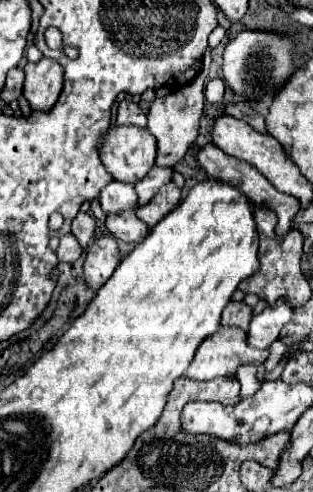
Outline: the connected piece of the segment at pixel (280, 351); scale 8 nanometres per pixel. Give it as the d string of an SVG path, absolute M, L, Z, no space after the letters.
M277 339L271 344L269 348L269 358L264 363L265 372L271 372L280 363L280 360L286 349L287 346L280 339Z

